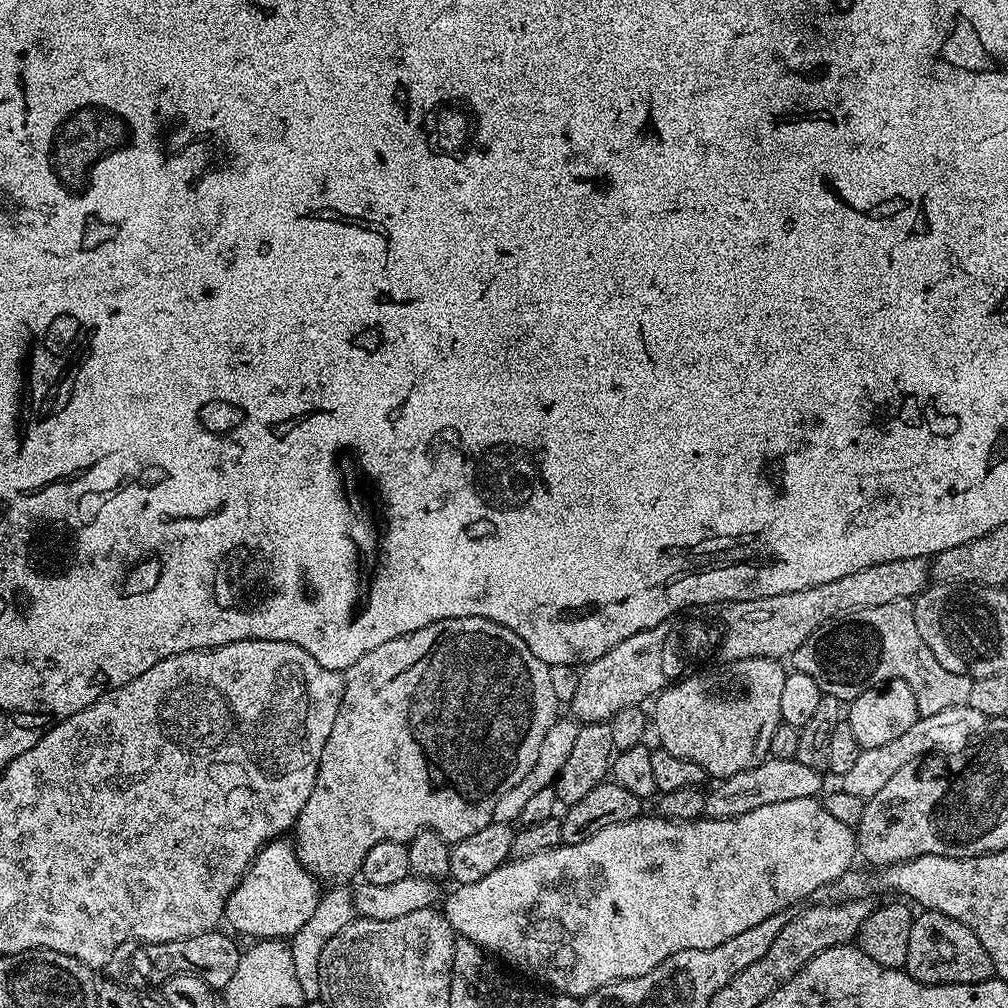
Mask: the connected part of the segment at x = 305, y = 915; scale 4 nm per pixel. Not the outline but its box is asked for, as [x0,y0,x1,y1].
[224,838,321,940]

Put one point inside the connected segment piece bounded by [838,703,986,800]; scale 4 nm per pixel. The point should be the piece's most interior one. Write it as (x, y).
(951, 730)

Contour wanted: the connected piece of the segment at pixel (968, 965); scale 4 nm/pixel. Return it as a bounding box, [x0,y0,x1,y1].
[904,910,996,984]

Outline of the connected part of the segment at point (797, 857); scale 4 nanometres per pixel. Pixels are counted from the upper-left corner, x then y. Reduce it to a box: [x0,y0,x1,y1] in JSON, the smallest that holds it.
[442,797,857,998]

